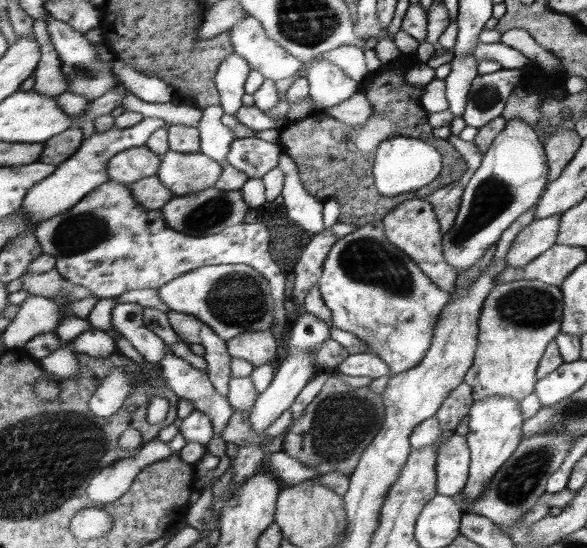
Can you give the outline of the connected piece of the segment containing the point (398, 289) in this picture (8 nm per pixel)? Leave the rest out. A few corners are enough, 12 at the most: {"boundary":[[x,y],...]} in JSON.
{"boundary":[[383,220],[338,238],[333,326],[392,375],[426,357],[452,299]]}

